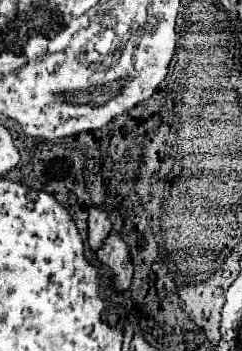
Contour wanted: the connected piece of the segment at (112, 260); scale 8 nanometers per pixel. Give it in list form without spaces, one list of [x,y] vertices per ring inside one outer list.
[[[110,231],[110,235],[102,241],[102,247],[96,251],[96,255],[114,273],[116,287],[122,291],[128,289],[134,275],[134,265],[130,257],[130,245],[118,235],[118,231]]]

